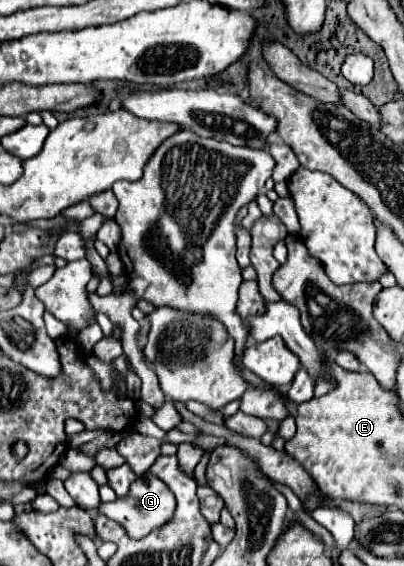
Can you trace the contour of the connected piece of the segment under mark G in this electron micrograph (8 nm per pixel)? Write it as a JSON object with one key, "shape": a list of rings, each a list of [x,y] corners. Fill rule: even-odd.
{"shape":[[[145,475],[131,485],[131,491],[127,497],[115,499],[113,503],[101,503],[97,513],[117,521],[131,539],[141,539],[141,537],[149,535],[151,529],[157,529],[157,527],[165,525],[167,521],[171,521],[171,517],[173,517],[173,493],[157,477]]]}

